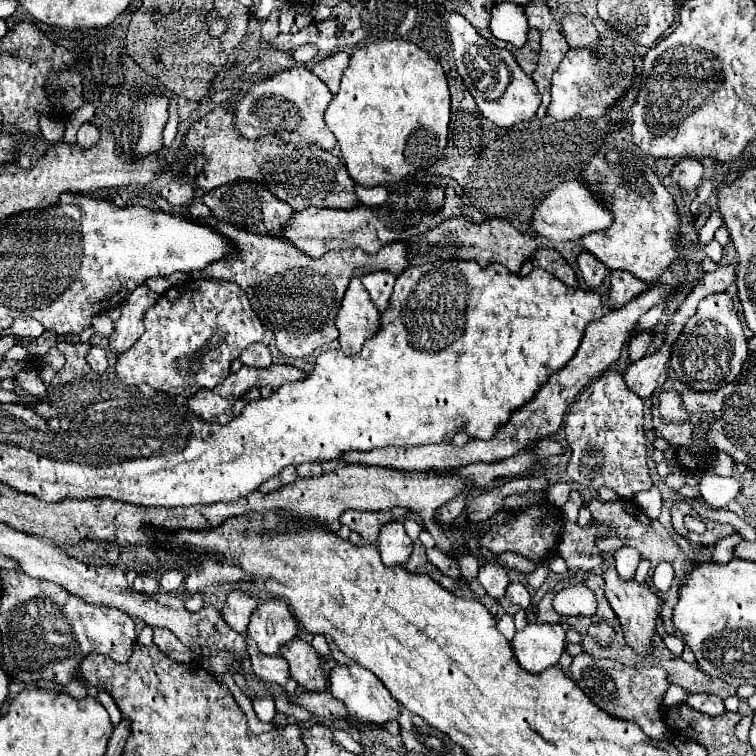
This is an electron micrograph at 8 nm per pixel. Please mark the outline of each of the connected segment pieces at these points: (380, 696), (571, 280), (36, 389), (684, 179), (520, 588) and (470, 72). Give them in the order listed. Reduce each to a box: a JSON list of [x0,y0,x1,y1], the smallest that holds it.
[[330,664,400,724],[520,248,578,286],[16,368,46,400],[672,158,704,190],[506,582,530,608],[446,12,540,128]]

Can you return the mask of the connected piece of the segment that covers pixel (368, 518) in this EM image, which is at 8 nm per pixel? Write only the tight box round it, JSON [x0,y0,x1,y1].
[340,508,410,542]

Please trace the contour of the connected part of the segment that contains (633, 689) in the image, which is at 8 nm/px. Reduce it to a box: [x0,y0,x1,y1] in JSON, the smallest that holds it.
[570,654,670,740]

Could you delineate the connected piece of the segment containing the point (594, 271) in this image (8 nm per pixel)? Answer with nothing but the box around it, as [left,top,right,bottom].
[578,252,606,288]

